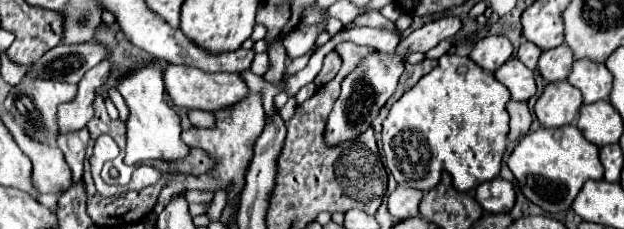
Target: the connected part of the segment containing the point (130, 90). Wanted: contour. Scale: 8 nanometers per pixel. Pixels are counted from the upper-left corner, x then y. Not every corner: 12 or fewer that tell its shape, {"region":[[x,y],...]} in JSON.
{"region":[[160,67],[120,81],[130,107],[124,162],[180,161],[178,113],[164,101]]}

